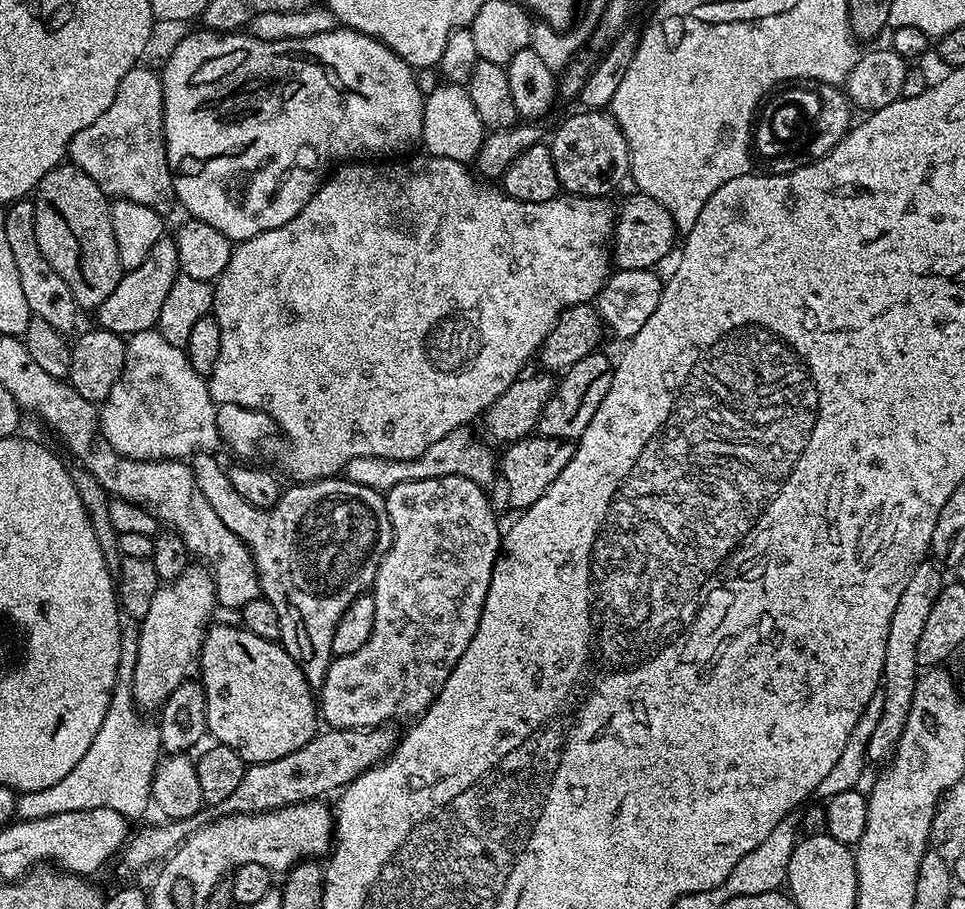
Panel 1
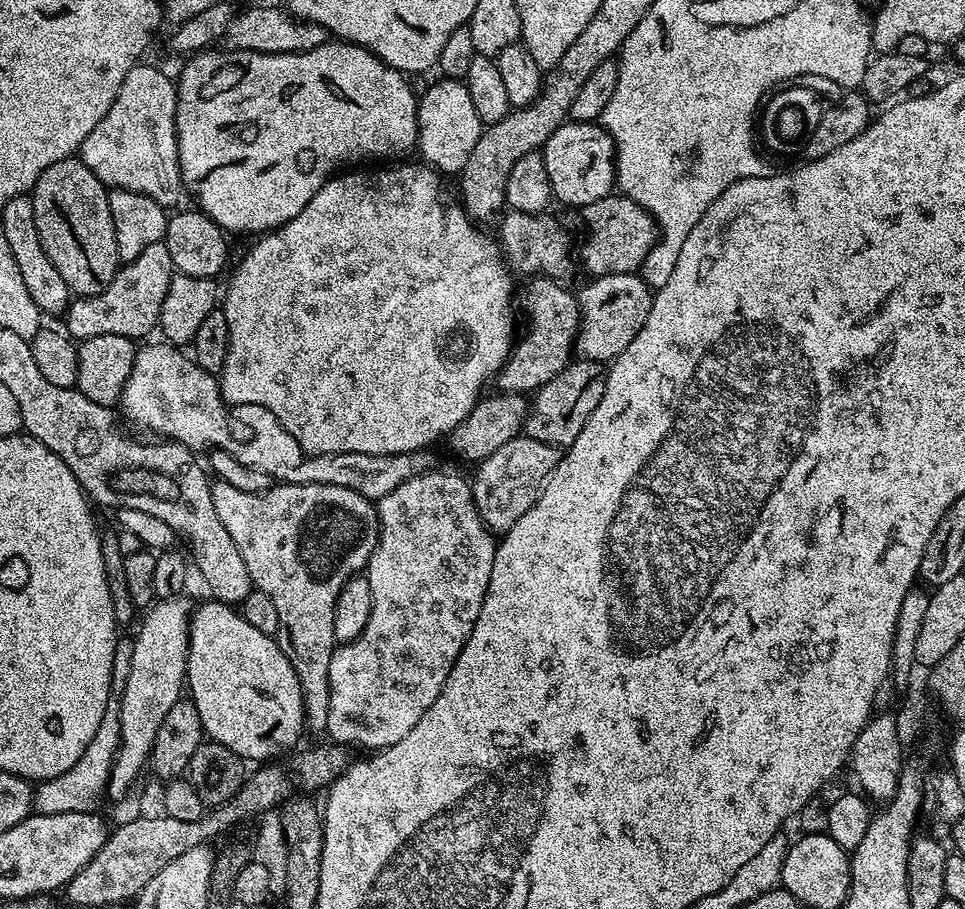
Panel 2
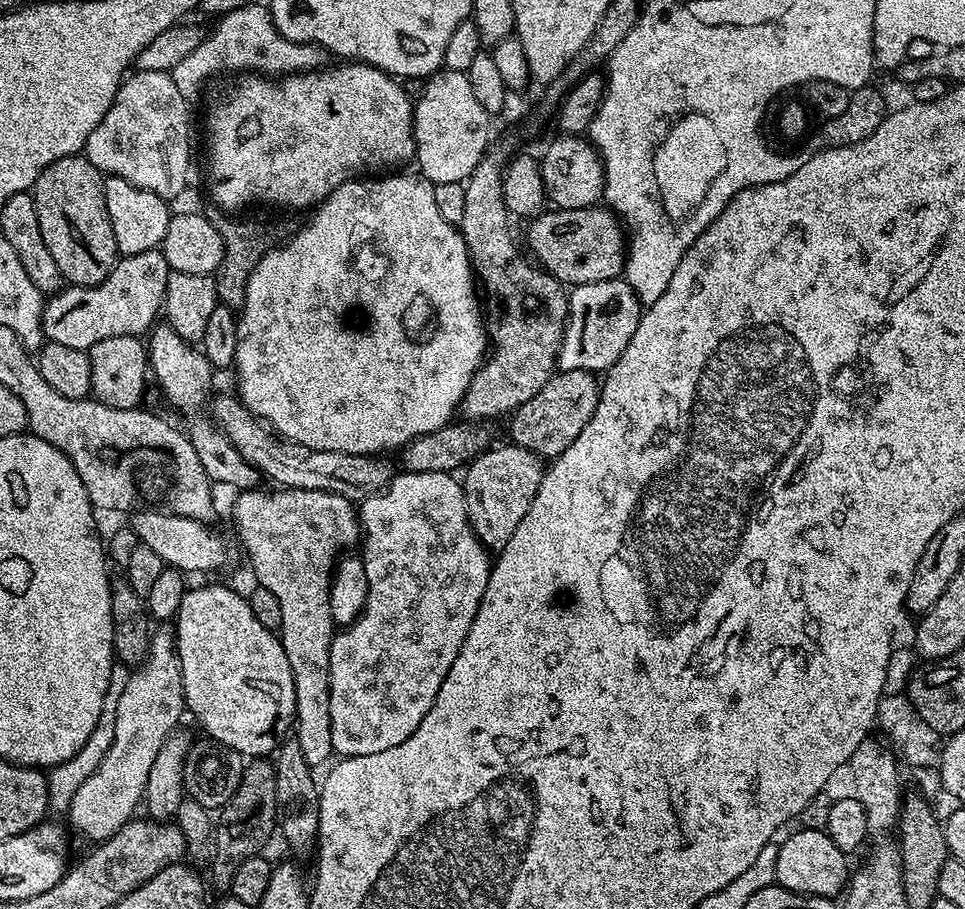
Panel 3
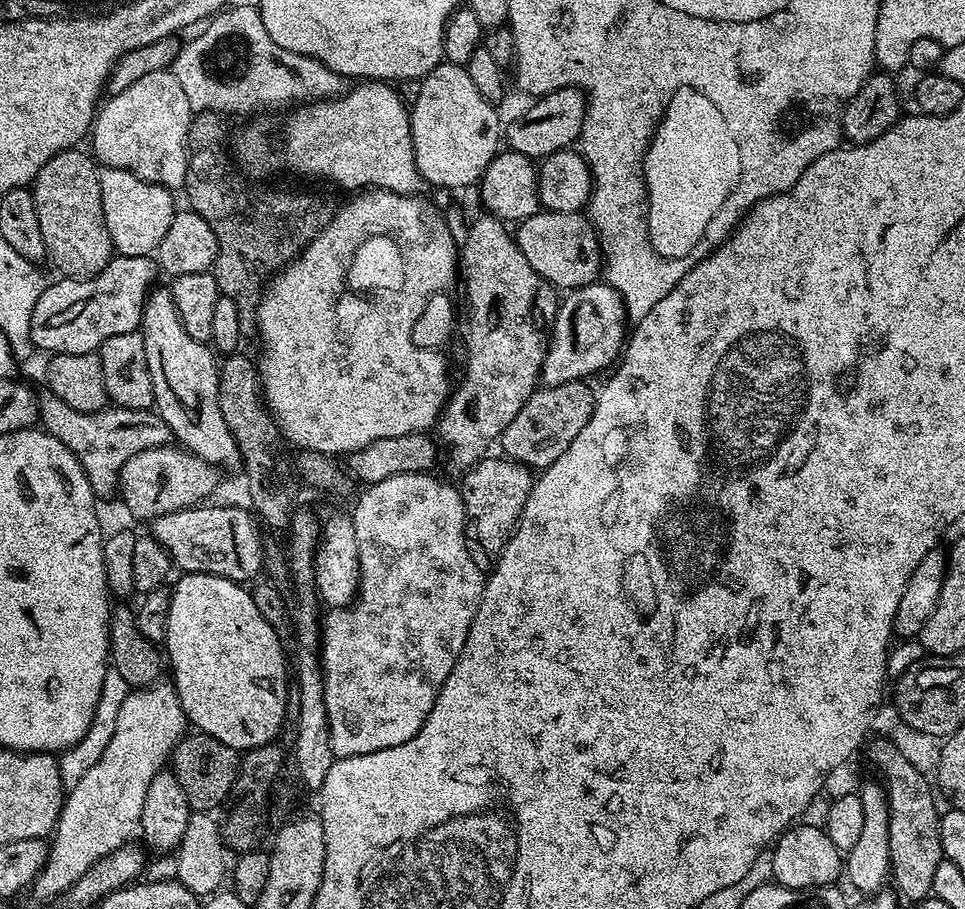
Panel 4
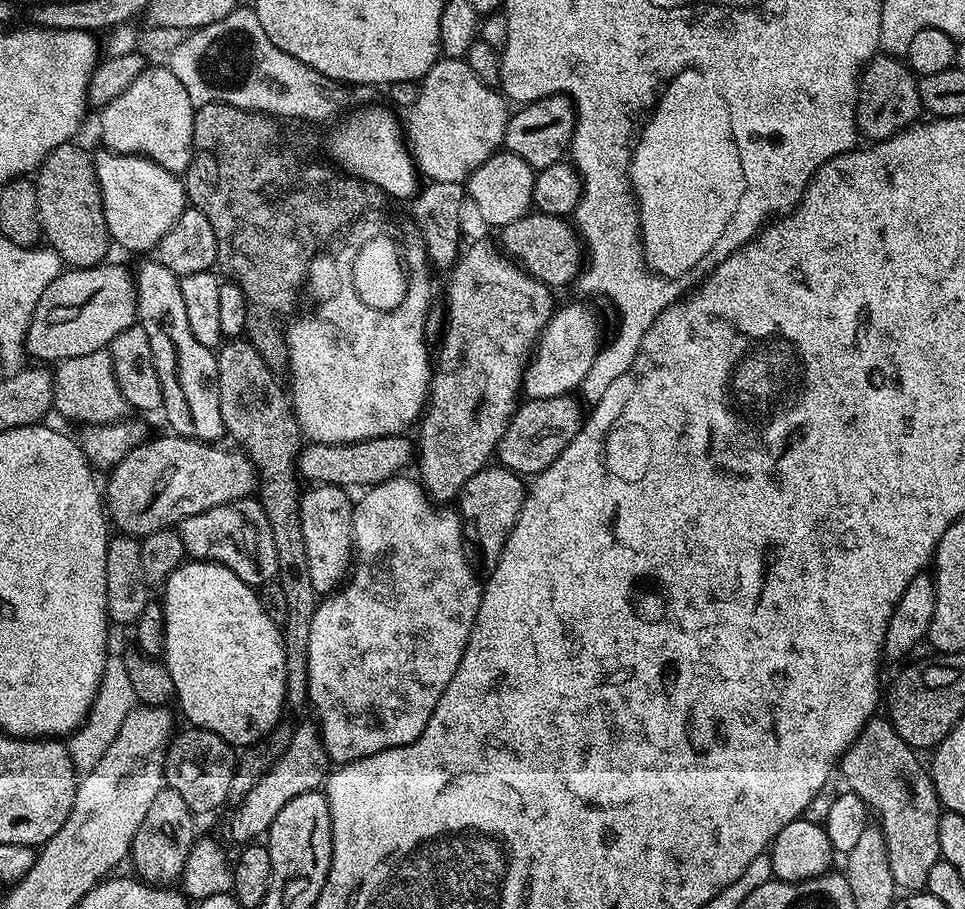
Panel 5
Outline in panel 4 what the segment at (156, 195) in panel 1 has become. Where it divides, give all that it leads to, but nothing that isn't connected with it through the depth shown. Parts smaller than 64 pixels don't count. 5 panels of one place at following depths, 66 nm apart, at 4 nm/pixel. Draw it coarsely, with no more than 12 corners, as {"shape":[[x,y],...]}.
{"shape":[[171,70],[99,105],[103,167],[180,190],[193,110]]}

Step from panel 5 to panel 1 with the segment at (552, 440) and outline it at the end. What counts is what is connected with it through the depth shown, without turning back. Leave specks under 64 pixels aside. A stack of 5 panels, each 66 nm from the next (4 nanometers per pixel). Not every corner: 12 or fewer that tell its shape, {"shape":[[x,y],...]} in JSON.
{"shape":[[603,351],[559,377],[539,435],[579,441],[610,390]]}

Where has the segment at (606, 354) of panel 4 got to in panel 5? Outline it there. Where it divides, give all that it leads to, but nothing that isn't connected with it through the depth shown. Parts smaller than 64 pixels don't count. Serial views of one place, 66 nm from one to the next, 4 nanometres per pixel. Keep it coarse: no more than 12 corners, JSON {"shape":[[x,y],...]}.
{"shape":[[590,305],[557,307],[523,395],[575,393],[601,347]]}

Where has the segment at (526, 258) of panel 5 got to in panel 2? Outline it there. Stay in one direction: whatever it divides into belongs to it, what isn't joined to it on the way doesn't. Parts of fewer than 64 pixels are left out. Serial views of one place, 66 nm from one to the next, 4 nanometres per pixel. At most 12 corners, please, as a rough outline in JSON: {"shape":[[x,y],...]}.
{"shape":[[613,194],[579,209],[589,277],[639,273],[656,220]]}

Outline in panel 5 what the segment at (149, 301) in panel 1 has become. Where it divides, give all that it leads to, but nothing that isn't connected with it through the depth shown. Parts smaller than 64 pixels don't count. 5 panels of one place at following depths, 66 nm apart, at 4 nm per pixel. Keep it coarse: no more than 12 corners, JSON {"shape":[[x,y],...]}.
{"shape":[[120,264],[61,271],[24,351],[59,362],[107,348],[137,323]]}

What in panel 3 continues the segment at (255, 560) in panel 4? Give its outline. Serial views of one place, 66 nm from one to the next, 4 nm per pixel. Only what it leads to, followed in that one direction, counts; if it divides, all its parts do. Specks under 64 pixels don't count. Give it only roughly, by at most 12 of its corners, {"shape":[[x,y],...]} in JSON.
{"shape":[[141,507],[130,527],[170,568],[216,572],[228,544],[203,520]]}

